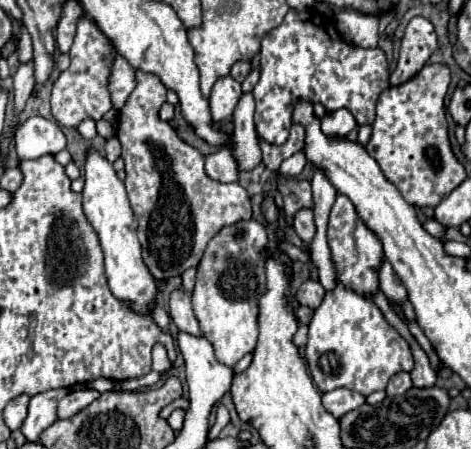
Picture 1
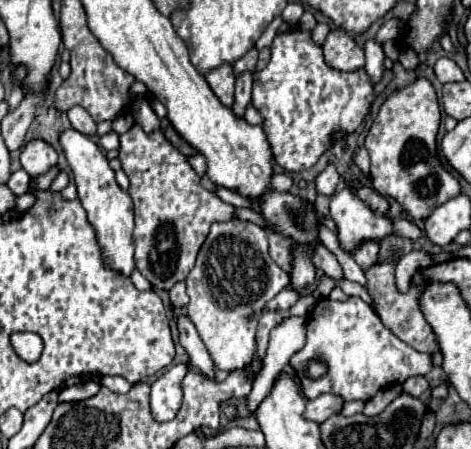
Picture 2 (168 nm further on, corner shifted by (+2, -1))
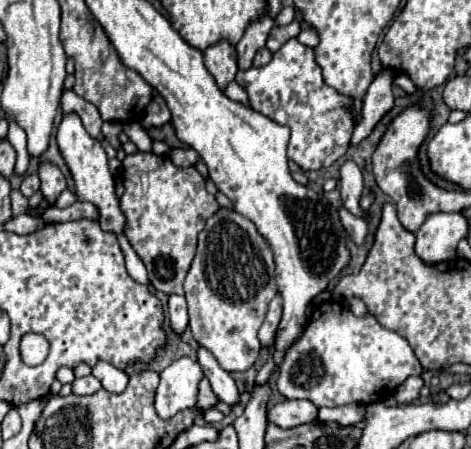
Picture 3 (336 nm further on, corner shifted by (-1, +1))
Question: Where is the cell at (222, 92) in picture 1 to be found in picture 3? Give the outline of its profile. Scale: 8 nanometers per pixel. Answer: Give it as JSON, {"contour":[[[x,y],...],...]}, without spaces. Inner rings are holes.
{"contour":[[[220,40],[208,46],[206,50],[202,50],[202,54],[208,72],[216,78],[216,84],[220,88],[224,88],[230,80],[234,80],[238,72],[238,64],[236,64],[238,60],[236,60],[236,48],[230,42]]]}

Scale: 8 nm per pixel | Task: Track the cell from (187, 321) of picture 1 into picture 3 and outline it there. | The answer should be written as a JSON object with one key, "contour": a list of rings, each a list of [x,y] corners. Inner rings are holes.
{"contour":[[[198,348],[198,362],[204,370],[204,376],[208,378],[210,386],[212,386],[212,392],[218,396],[218,400],[228,406],[238,406],[240,404],[238,386],[232,380],[232,376],[216,362],[216,358],[208,350]]]}

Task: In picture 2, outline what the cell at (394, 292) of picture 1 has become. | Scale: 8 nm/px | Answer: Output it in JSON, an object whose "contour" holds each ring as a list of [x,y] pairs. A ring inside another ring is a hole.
{"contour":[[[365,242],[357,248],[357,252],[353,254],[355,262],[363,268],[363,272],[367,272],[371,266],[375,266],[379,262],[379,244],[377,242]]]}

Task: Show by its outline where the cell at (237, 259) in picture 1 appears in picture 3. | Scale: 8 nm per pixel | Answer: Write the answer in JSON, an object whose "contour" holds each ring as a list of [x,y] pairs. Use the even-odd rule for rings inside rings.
{"contour":[[[220,208],[214,216],[208,218],[204,230],[198,234],[198,250],[184,280],[184,292],[188,300],[190,330],[198,346],[210,350],[226,372],[246,372],[252,368],[260,354],[258,328],[266,318],[270,300],[278,294],[278,286],[274,278],[272,252],[246,216],[228,208]]]}

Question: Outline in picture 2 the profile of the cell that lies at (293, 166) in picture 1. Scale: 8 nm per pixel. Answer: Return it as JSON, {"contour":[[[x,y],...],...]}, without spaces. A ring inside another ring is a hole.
{"contour":[[[299,28],[275,36],[269,64],[253,76],[253,106],[263,116],[263,130],[275,162],[285,172],[301,172],[315,166],[319,156],[327,152],[327,134],[333,130],[353,134],[369,114],[371,102],[373,84],[365,68],[353,72],[331,68],[311,32],[301,32]]]}

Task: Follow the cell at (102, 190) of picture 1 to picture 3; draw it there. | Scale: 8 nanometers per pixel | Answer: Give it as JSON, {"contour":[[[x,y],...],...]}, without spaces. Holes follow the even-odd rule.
{"contour":[[[74,112],[62,116],[62,122],[60,122],[58,130],[56,130],[56,140],[58,140],[60,154],[62,154],[66,166],[68,166],[68,170],[72,174],[78,200],[96,204],[96,208],[100,212],[98,222],[100,222],[104,232],[120,234],[126,220],[124,220],[124,214],[120,210],[120,202],[118,202],[116,192],[114,192],[114,178],[112,178],[110,170],[108,170],[108,158],[106,158],[106,152],[104,152],[102,144],[84,130],[80,116],[74,114]]]}

